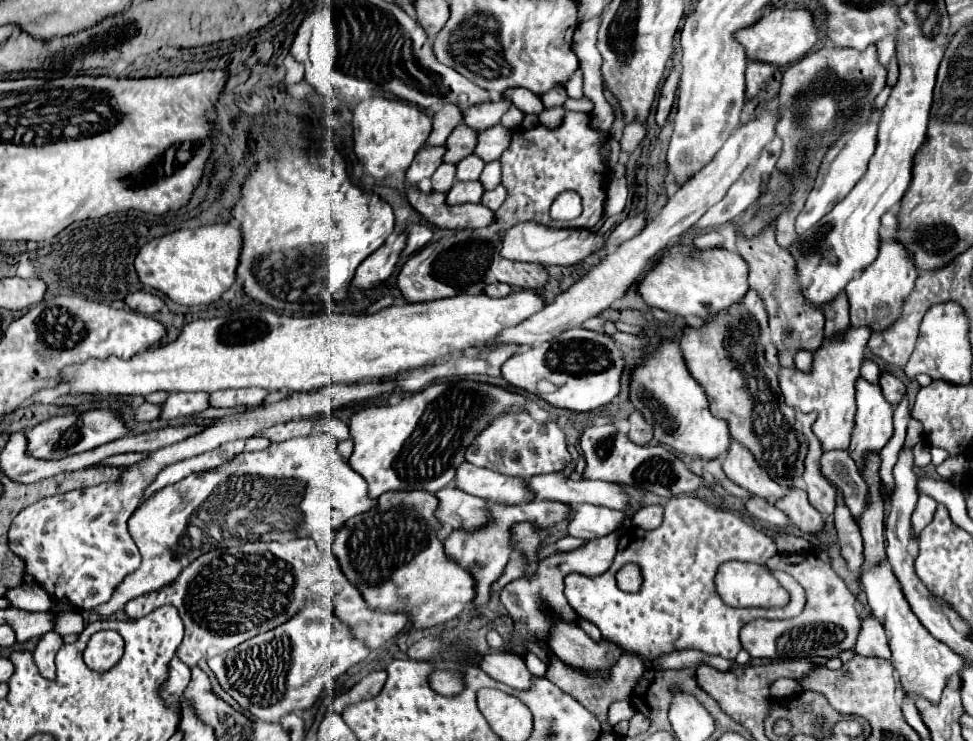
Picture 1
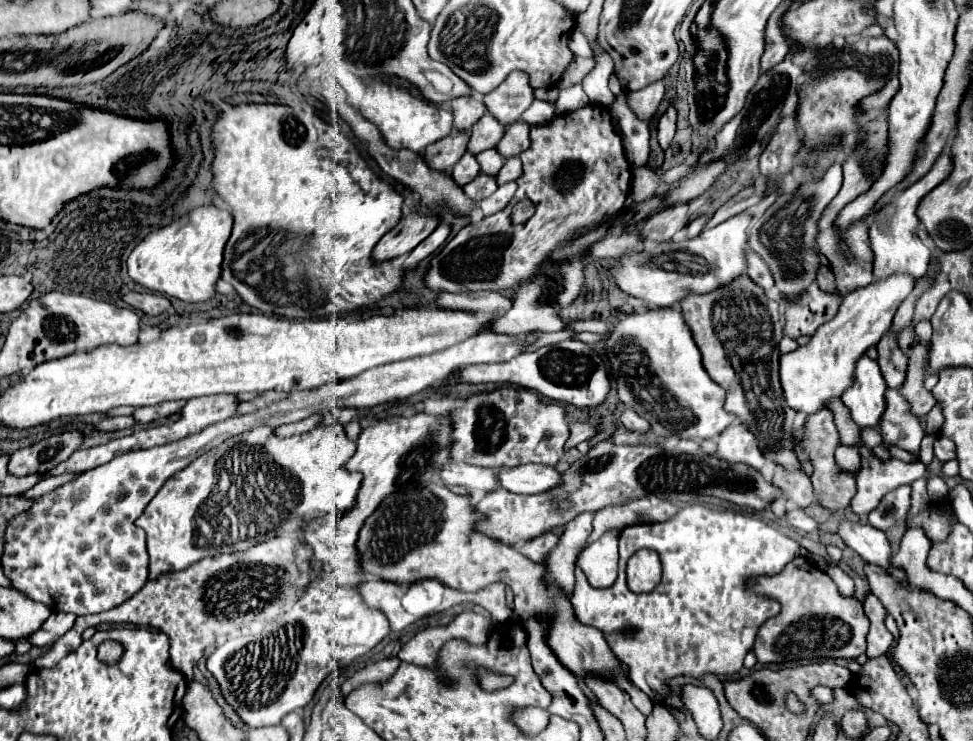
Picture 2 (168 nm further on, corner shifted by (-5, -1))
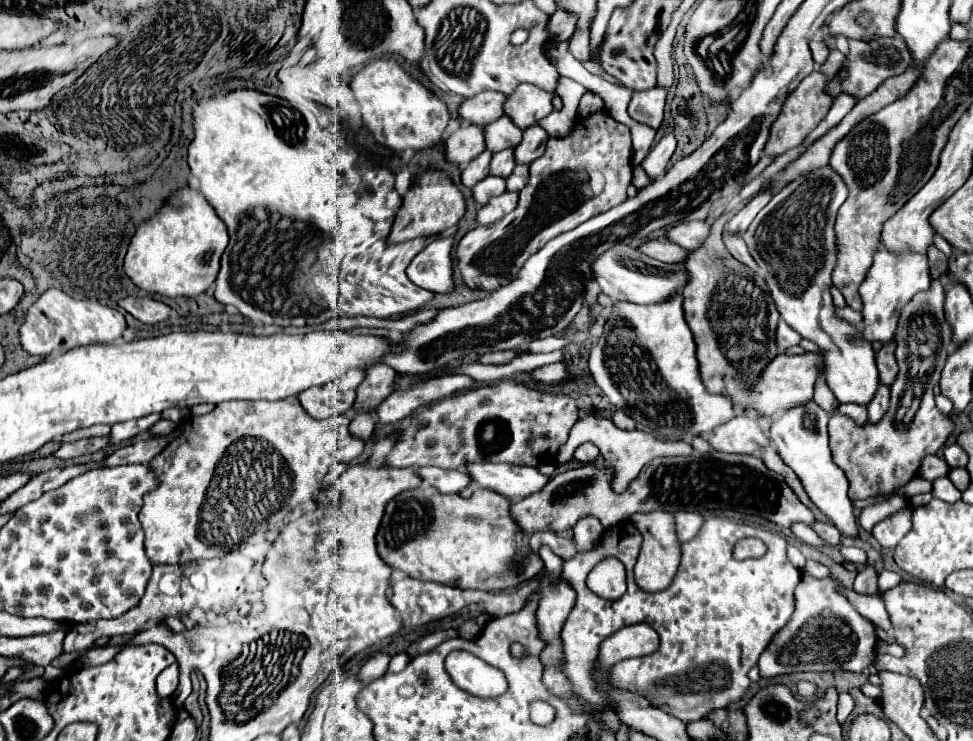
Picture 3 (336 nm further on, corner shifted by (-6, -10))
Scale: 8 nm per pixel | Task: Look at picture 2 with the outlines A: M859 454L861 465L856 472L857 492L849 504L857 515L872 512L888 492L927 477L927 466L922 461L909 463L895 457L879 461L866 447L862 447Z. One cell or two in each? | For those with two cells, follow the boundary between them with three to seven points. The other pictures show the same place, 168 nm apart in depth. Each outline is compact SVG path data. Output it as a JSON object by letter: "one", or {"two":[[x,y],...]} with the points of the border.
{"A":"one"}

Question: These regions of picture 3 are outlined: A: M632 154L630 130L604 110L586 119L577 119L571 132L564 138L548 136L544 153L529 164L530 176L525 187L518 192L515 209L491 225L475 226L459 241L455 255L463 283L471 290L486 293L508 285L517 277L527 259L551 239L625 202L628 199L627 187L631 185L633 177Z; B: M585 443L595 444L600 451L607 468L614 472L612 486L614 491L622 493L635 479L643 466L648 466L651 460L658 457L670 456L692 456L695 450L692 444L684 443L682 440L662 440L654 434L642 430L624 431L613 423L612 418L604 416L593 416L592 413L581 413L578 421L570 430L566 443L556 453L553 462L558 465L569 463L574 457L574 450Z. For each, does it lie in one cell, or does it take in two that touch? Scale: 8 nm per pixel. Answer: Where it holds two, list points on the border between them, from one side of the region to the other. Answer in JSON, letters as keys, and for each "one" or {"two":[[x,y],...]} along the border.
{"A":"one","B":"one"}

